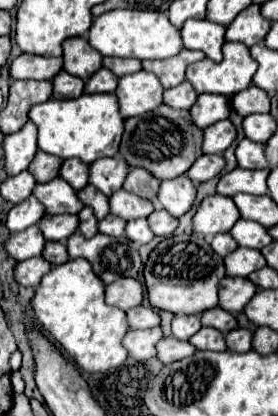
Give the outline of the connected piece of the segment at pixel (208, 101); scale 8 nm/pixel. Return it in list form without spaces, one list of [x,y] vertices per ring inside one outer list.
[[[199,95],[197,103],[191,107],[191,117],[195,125],[207,129],[209,125],[227,119],[231,113],[231,103],[223,95]]]

